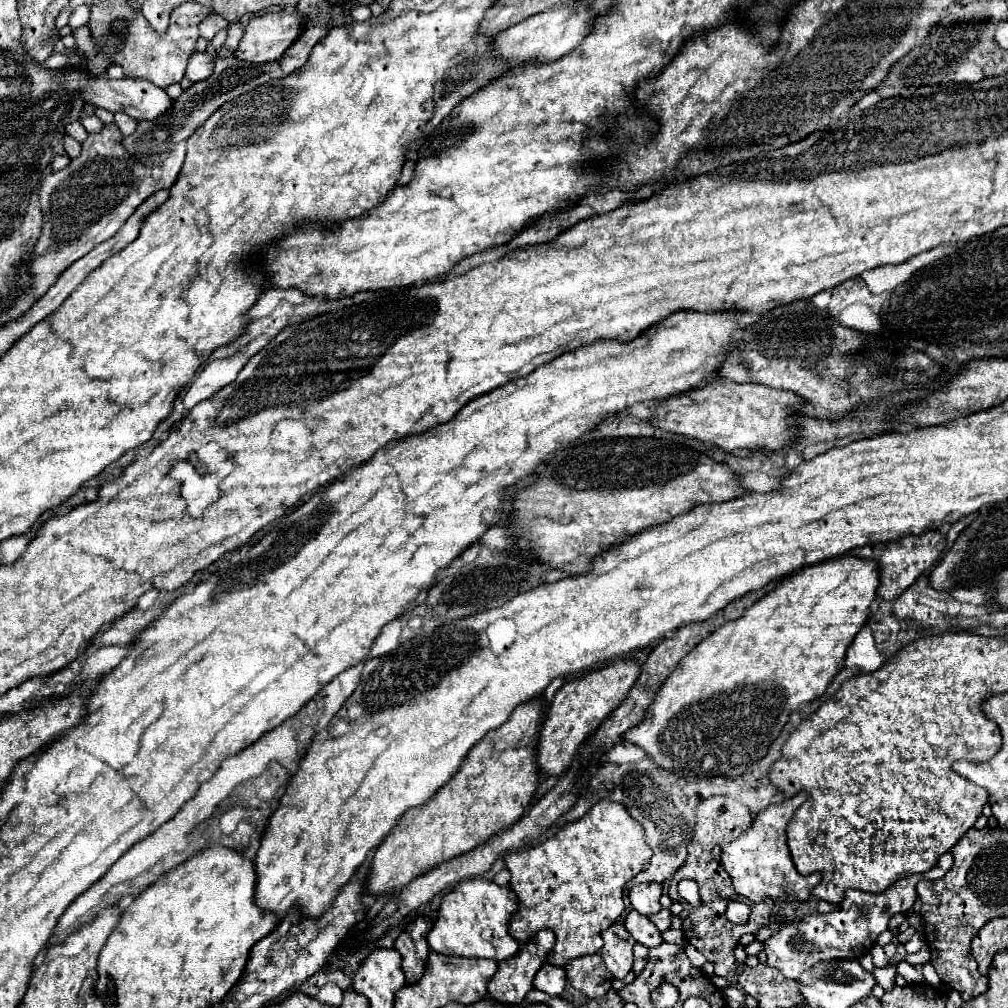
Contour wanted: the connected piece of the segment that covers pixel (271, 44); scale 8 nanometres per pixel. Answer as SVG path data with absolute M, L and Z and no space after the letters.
M297 10L253 16L235 56L249 62L277 60L303 34L303 30L305 18Z

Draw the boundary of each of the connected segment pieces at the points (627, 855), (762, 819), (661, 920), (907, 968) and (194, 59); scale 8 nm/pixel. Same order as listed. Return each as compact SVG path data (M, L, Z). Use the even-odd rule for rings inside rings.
M599 800L581 820L565 824L545 844L505 856L511 872L509 888L519 900L519 910L509 924L511 936L527 942L541 928L551 928L557 936L549 954L553 966L565 966L575 956L599 952L603 946L601 932L625 910L625 884L643 870L651 854L643 828L635 824L629 812L617 802Z
M799 792L793 798L787 798L779 804L771 804L761 810L753 822L753 826L739 836L735 842L725 846L723 850L723 868L731 876L733 888L737 894L749 898L751 902L761 902L765 898L771 900L791 900L797 898L799 902L807 902L811 898L811 890L821 882L819 874L801 876L787 848L787 824L795 810L807 800L805 792Z
M661 908L657 914L651 914L651 922L659 928L659 932L665 932L671 926L671 912Z
M899 962L899 966L897 966L897 972L909 982L909 984L915 984L915 982L923 982L923 974L915 968L915 966L911 966L909 962Z
M195 52L189 60L189 66L187 66L187 78L191 82L203 82L213 74L213 66L215 66L215 62L209 54Z

